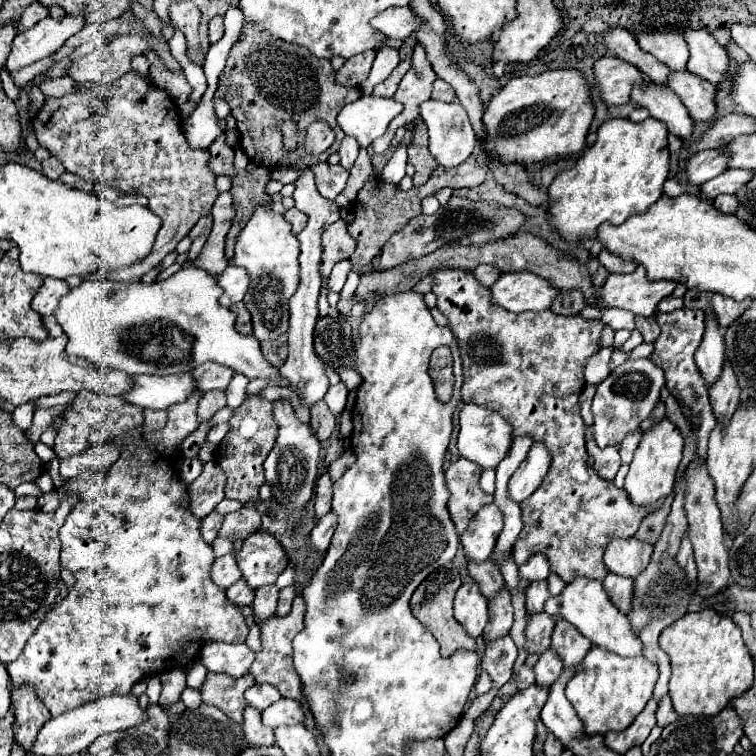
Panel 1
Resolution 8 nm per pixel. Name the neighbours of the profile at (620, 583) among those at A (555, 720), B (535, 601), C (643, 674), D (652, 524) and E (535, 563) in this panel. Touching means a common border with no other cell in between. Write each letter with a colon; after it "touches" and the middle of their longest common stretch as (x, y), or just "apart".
A: apart
B: apart
C: apart
D: apart
E: apart

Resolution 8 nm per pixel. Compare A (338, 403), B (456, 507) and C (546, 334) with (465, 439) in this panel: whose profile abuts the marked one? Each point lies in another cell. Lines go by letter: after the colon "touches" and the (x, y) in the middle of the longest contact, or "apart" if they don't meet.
A: apart
B: touches (472, 461)
C: touches (496, 412)

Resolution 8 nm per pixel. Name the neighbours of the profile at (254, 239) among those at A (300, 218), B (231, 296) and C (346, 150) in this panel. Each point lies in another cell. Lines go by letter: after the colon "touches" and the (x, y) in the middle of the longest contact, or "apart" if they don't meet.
A: touches (290, 225)
B: touches (246, 274)
C: apart

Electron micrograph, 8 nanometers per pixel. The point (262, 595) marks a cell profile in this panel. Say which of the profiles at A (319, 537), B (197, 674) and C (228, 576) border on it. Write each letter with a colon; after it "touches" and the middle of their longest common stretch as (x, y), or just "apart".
A: apart
B: apart
C: apart

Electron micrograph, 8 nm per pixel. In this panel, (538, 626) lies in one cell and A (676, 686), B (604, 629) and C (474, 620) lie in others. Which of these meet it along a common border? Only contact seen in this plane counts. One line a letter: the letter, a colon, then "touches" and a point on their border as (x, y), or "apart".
A: apart
B: touches (550, 615)
C: apart

